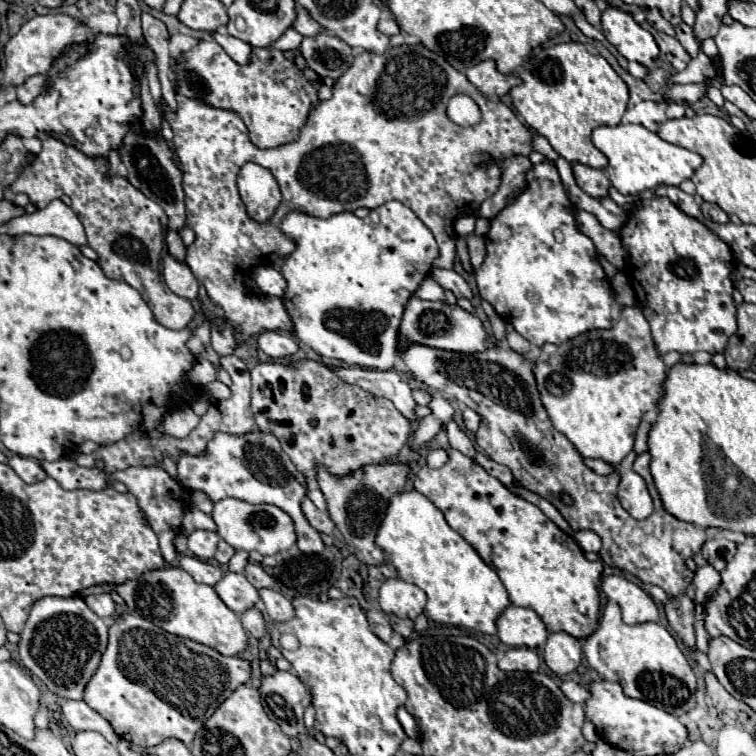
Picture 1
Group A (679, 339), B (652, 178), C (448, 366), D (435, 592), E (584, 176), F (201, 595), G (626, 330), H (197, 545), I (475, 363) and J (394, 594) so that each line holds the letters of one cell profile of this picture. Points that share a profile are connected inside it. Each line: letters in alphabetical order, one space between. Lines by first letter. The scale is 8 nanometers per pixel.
A
B
C I
D
E
F
G
H
J

